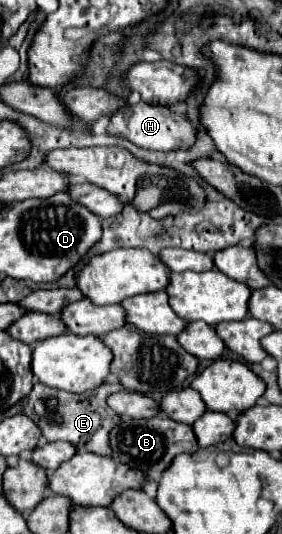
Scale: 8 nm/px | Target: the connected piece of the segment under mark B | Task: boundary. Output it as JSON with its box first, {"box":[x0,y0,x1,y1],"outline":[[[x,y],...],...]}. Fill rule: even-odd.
{"box":[110,415,196,473],"outline":[[[156,415],[150,419],[132,419],[132,421],[122,421],[110,431],[110,447],[114,459],[120,463],[126,463],[128,467],[136,467],[144,473],[154,473],[154,471],[164,471],[172,459],[180,453],[194,453],[196,451],[196,437],[190,425],[172,421],[164,415]]]}

